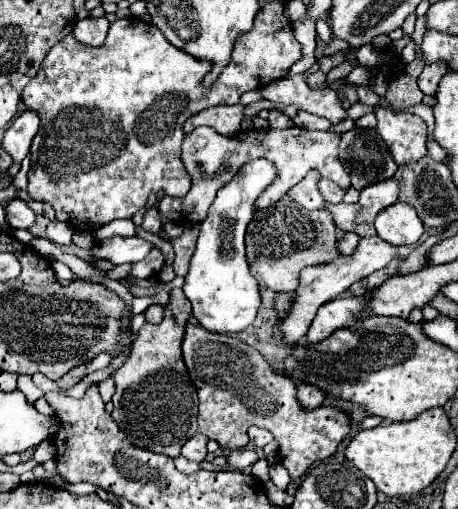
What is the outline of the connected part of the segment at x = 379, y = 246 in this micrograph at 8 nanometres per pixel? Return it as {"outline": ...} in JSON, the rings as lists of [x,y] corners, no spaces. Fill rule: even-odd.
{"outline":[[[367,237],[367,239],[361,239],[361,243],[357,245],[357,251],[349,257],[345,255],[339,255],[337,259],[329,261],[329,263],[321,263],[321,265],[315,265],[315,267],[305,267],[299,275],[299,287],[293,291],[293,303],[289,307],[289,311],[283,315],[281,319],[281,325],[279,325],[279,333],[281,333],[281,339],[285,345],[297,345],[307,329],[309,329],[309,323],[313,321],[317,309],[327,303],[327,301],[333,301],[337,295],[341,295],[343,291],[347,291],[355,281],[361,281],[365,279],[367,275],[371,275],[373,271],[377,269],[383,269],[397,253],[397,247],[389,247],[389,243],[385,243],[383,239],[379,237]]]}

